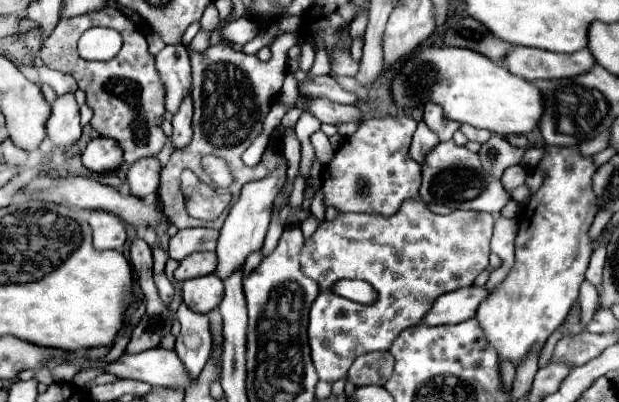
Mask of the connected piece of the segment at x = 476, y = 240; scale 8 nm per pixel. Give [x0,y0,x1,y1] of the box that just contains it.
[299,197,491,383]

